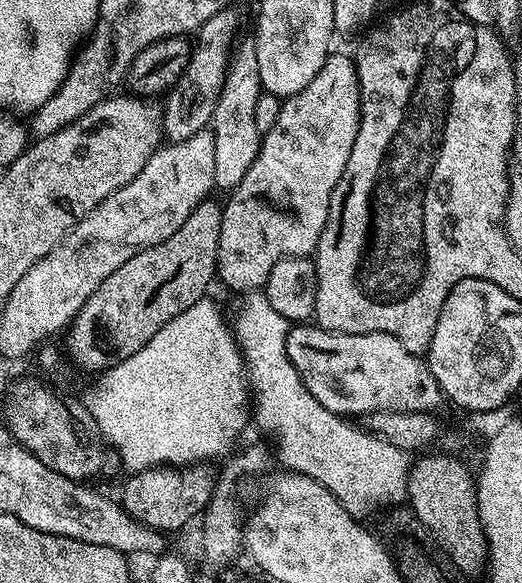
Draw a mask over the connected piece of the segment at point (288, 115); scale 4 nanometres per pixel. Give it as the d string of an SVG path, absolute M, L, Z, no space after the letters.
M332 54L305 90L280 103L277 122L273 122L268 132L262 133L253 166L249 166L239 185L230 189L228 196L231 197L223 204L217 276L220 281L223 279L225 287L233 288L238 294L262 289L269 278L269 270L273 270L281 258L314 253L329 218L329 198L341 174L345 174L345 162L349 162L358 129L359 79L354 59L350 55Z

